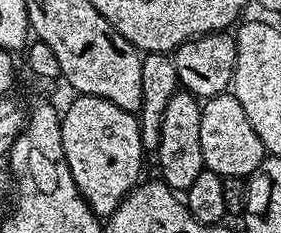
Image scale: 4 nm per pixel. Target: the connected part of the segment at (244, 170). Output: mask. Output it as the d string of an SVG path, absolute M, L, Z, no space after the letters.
M228 91L216 97L206 98L202 106L201 155L204 166L221 178L242 177L245 179L263 162L265 150L261 139L257 139L257 131L253 131L241 103L237 103L235 96Z

